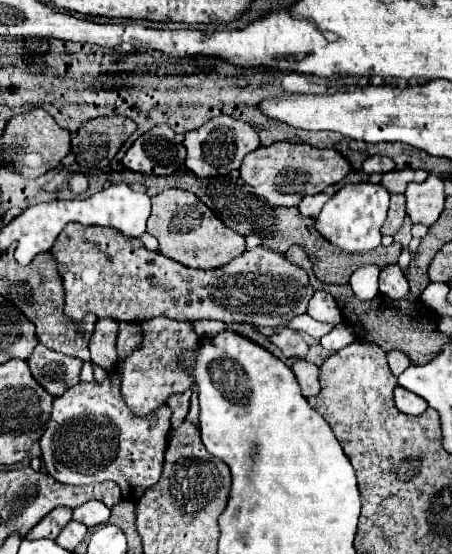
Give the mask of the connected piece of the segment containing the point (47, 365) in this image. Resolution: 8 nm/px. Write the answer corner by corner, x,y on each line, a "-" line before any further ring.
43,345
35,347
27,363
35,381
53,397
63,395
69,387
79,383
79,373
83,365
77,357
55,353

